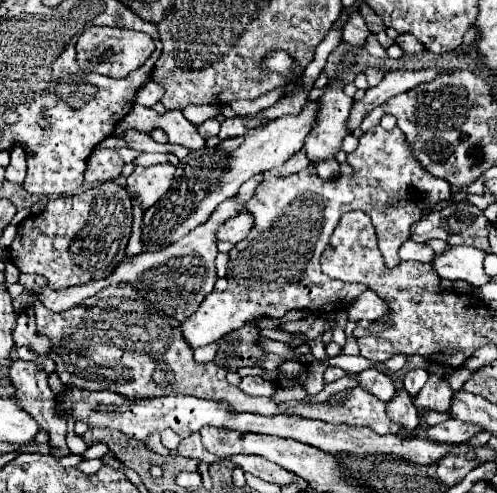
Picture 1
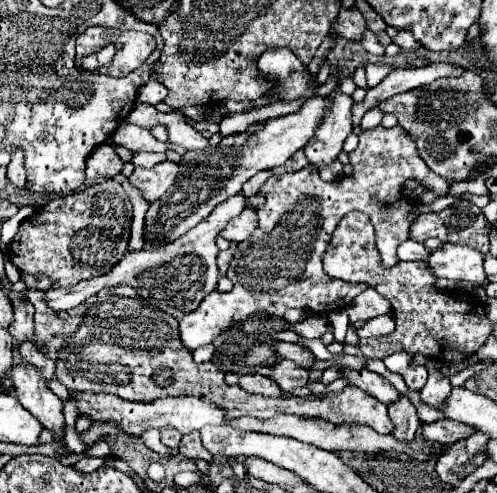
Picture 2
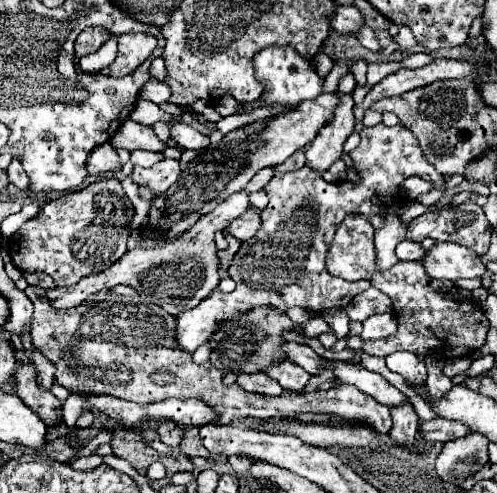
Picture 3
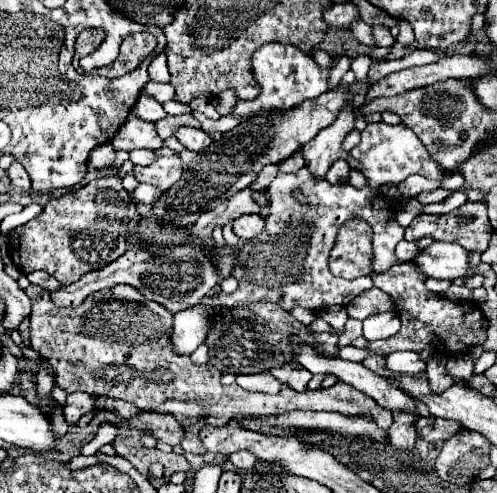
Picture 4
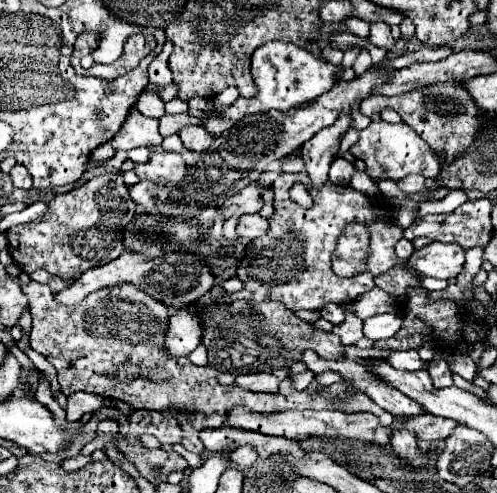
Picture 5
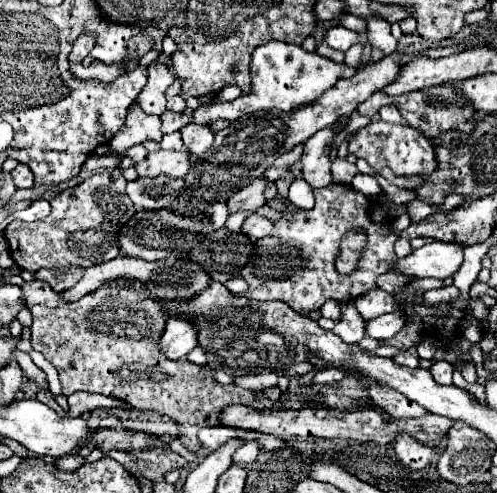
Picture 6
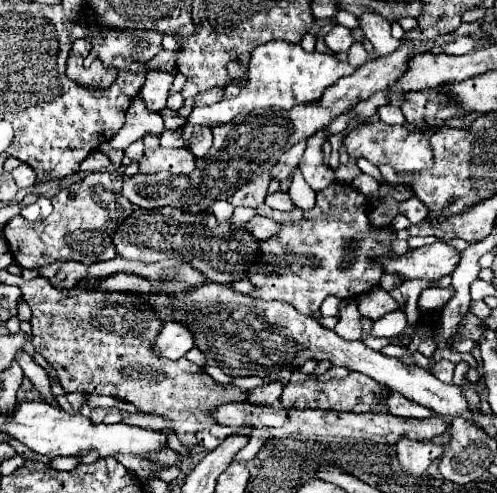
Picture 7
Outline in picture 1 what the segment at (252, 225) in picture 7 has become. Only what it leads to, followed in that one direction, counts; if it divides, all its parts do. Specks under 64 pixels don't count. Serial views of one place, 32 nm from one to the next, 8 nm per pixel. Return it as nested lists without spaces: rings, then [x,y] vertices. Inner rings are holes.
[[[242,212],[234,218],[228,218],[216,232],[216,242],[230,242],[236,244],[238,240],[244,240],[244,236],[252,230],[252,216],[248,212]]]

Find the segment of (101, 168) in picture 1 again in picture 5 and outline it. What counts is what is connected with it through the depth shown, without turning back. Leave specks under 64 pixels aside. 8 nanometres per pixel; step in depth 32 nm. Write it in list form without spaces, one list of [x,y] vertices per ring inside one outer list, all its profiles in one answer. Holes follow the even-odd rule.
[[[110,142],[102,144],[92,152],[92,162],[94,164],[102,164],[102,162],[106,162],[106,160],[110,160],[110,158],[114,158],[115,150],[110,146]]]

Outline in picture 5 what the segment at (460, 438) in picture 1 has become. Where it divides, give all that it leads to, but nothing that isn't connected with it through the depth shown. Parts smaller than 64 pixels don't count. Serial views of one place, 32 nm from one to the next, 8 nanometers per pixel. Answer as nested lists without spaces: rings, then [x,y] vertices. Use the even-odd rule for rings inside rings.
[[[422,414],[422,416],[414,416],[408,420],[408,428],[412,428],[412,432],[416,432],[418,440],[446,440],[454,428],[456,428],[456,420],[444,420],[432,414]]]

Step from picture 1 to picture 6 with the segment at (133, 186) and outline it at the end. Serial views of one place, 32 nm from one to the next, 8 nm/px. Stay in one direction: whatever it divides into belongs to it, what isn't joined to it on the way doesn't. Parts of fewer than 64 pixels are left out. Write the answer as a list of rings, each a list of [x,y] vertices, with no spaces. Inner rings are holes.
[[[174,150],[150,152],[144,162],[136,164],[138,176],[148,176],[148,178],[156,178],[160,174],[166,174],[168,178],[184,178],[190,168],[192,164],[188,164],[186,154]]]

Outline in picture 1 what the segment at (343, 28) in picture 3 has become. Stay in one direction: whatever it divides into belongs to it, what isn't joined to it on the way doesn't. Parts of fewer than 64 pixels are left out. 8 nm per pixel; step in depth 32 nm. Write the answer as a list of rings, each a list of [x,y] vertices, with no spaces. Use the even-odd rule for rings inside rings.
[[[360,12],[350,14],[346,18],[346,24],[344,24],[344,40],[346,40],[346,44],[356,46],[356,48],[364,48],[368,36],[370,36],[370,30],[368,30],[364,18],[360,16]]]

